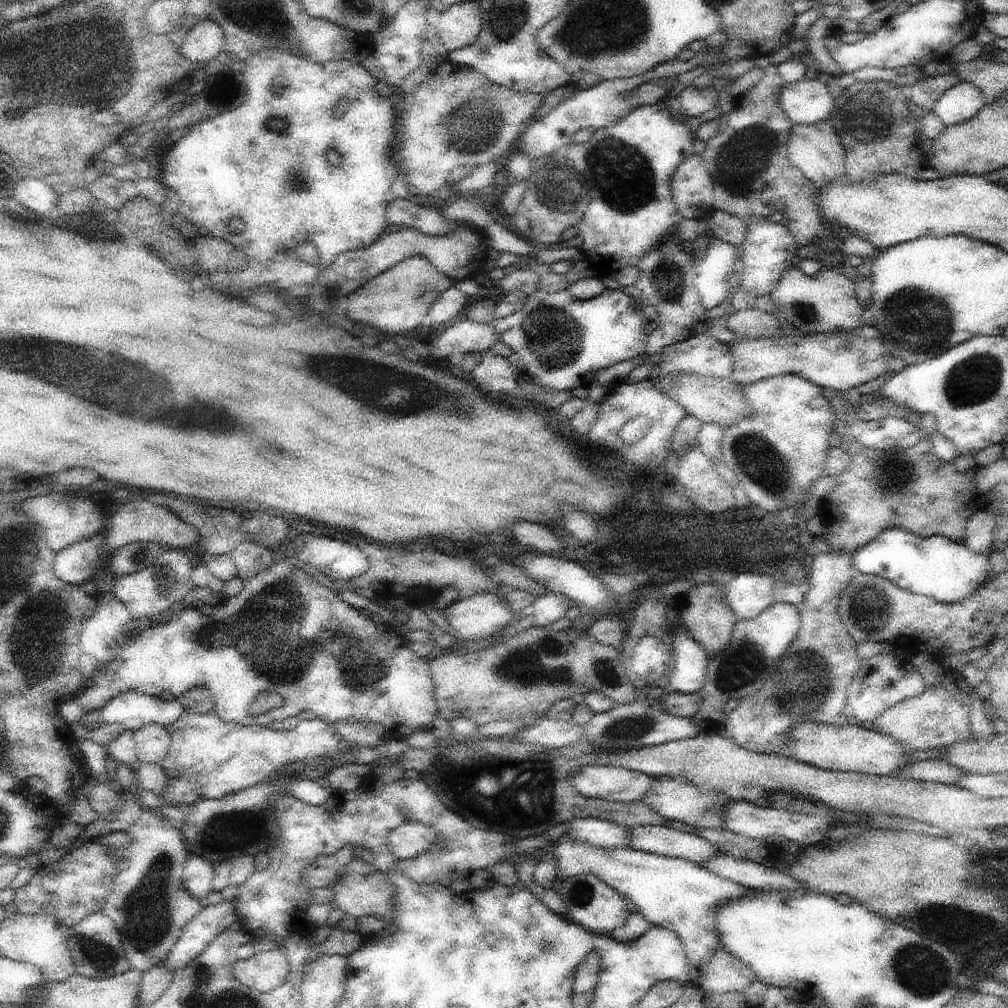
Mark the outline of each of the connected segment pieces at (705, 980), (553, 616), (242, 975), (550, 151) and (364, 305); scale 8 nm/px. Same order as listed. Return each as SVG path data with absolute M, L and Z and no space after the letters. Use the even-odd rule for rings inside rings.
M718 944L711 956L706 974L699 978L698 983L704 994L745 993L756 980L756 973L747 964L740 962Z
M548 591L538 596L533 604L534 626L549 628L548 626L564 617L564 614L575 605L574 600L562 593Z
M281 947L236 961L231 971L244 986L269 993L286 982L289 970L287 954Z
M634 75L625 79L600 81L597 86L577 90L574 96L556 105L545 117L535 118L522 134L516 146L530 156L535 163L536 159L553 155L561 147L591 131L615 125L635 108L638 108L633 107L626 100L626 95L642 83L642 76Z
M413 256L375 276L352 292L348 302L348 318L352 322L376 326L382 332L390 334L410 332L421 326L422 319L430 312L438 297L452 286L453 280L428 260Z

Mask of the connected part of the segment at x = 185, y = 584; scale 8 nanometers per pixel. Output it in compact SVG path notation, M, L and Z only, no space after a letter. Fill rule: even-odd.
M165 548L149 567L117 577L112 591L128 609L132 618L140 619L146 615L155 617L159 613L168 613L175 602L180 602L194 588L195 584L190 579L193 570L190 551Z

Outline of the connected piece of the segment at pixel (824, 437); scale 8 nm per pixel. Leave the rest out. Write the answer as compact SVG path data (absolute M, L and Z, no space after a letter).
M800 375L764 377L743 386L747 403L755 412L725 428L723 462L738 477L752 504L769 513L793 505L803 507L812 498L812 484L828 475L830 436L836 417L823 388Z

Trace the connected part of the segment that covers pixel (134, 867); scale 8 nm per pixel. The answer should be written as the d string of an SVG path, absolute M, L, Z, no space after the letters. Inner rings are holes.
M144 808L143 814L126 832L134 837L134 842L126 850L126 860L112 883L107 903L102 912L109 916L116 925L117 931L122 937L126 956L133 968L145 973L154 965L158 965L168 958L173 946L179 941L183 928L206 905L195 899L183 883L183 870L189 855L186 852L182 834L172 821L165 818L156 809Z

